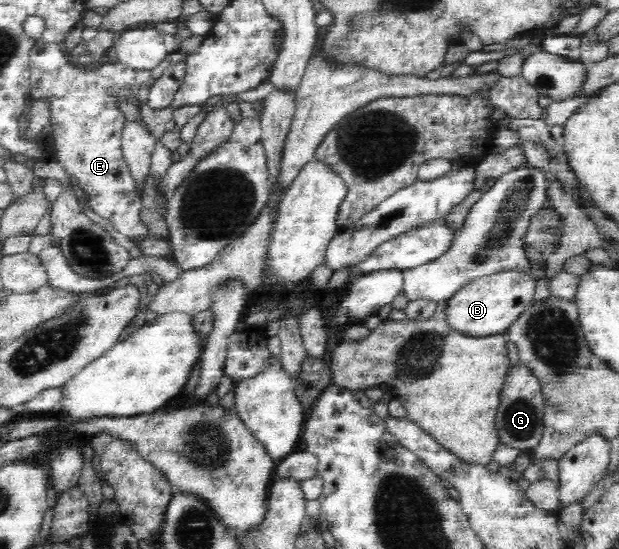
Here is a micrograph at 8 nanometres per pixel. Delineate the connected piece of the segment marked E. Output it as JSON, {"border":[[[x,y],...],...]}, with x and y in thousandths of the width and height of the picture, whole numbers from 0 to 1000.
{"border":[[[71,80],[55,84],[48,91],[47,104],[47,186],[74,180],[81,191],[81,226],[86,231],[84,244],[90,271],[90,297],[95,304],[124,328],[128,342],[139,353],[144,375],[168,401],[174,401],[184,419],[210,437],[220,452],[229,448],[241,419],[229,404],[226,379],[229,379],[229,357],[223,353],[216,322],[207,308],[207,299],[199,291],[195,268],[197,233],[204,226],[199,206],[191,189],[202,184],[202,177],[218,175],[233,149],[239,149],[242,129],[213,128],[204,124],[194,111],[171,113],[158,124],[149,120],[126,124],[107,106],[107,97],[99,80]]]}

